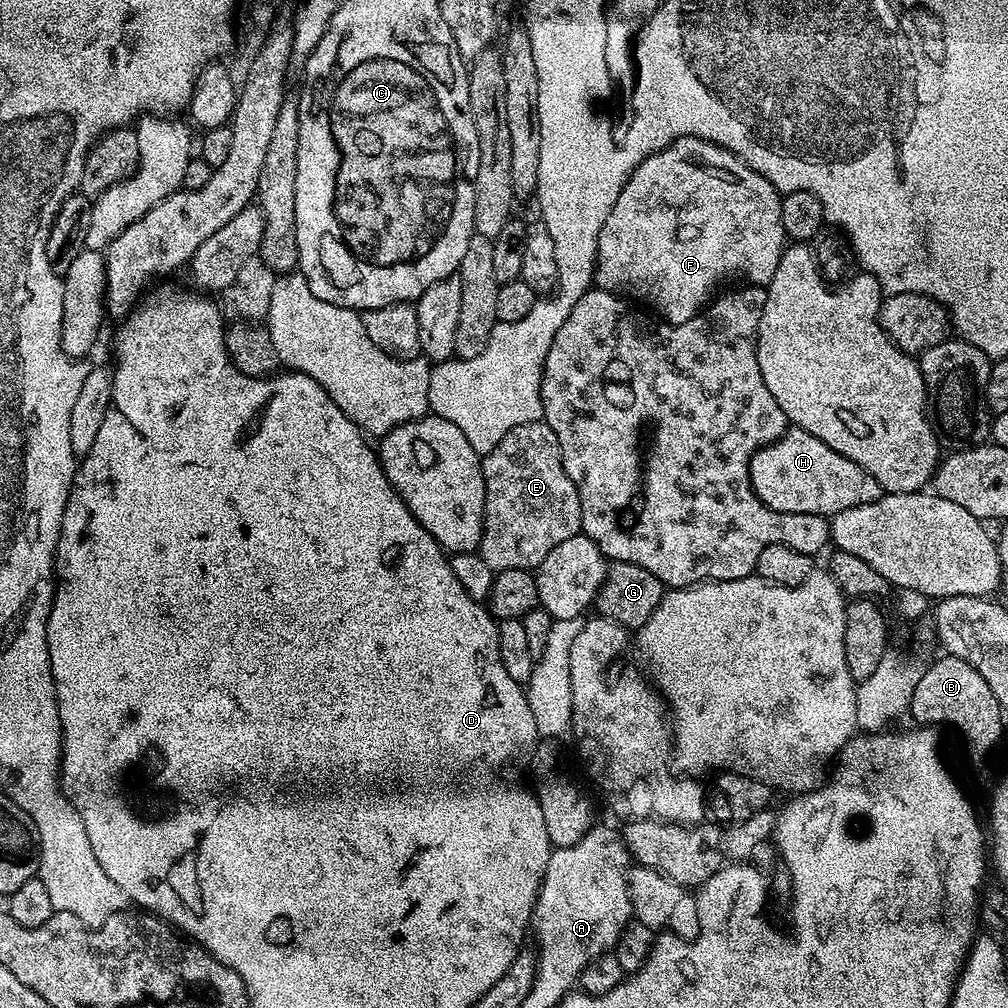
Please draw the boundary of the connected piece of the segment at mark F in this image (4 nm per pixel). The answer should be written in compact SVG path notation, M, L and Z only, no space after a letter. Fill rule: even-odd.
M683 136L678 138L670 146L666 146L662 150L658 150L654 154L650 154L650 158L646 158L639 164L630 174L628 181L622 186L622 190L618 194L618 202L614 202L614 210L610 210L610 214L606 214L606 222L602 222L602 230L598 234L598 250L596 251L596 275L594 277L595 283L603 288L605 292L614 292L621 298L627 298L629 301L637 302L641 300L644 304L649 304L653 308L657 317L663 318L669 324L684 324L690 318L694 318L700 311L717 295L719 284L724 284L727 280L740 280L736 282L747 282L752 286L766 286L774 278L774 270L778 270L778 262L782 258L786 247L786 237L784 234L784 227L782 226L782 206L780 205L781 193L776 191L774 185L766 182L766 178L762 174L758 174L754 170L750 170L750 166L746 166L740 159L734 155L733 152L727 152L725 148L720 148L717 144L706 142L697 136Z

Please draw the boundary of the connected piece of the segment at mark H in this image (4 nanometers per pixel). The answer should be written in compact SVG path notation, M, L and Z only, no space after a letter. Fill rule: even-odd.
M795 426L789 427L774 443L759 448L748 469L756 497L770 510L779 512L831 518L842 510L874 502L882 495L879 482L862 470L858 462L838 454L838 450L830 450L826 442Z

